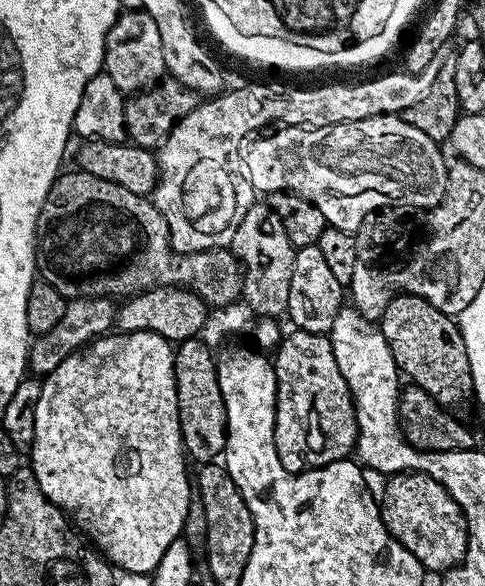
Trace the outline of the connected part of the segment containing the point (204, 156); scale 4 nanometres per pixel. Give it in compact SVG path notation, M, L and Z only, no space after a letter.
M435 58L421 73L388 72L382 76L356 82L354 84L322 84L310 88L280 88L270 84L250 84L232 91L215 95L205 104L197 105L187 116L173 128L158 147L156 163L160 175L156 181L156 189L150 197L162 212L168 225L170 244L175 253L197 254L203 250L231 247L234 232L238 232L238 224L242 224L242 216L254 205L254 191L249 173L240 158L240 145L245 138L261 131L268 123L287 126L328 127L338 123L361 122L370 116L380 114L399 115L409 106L422 100L430 90L430 85L437 79L438 71L445 59Z

